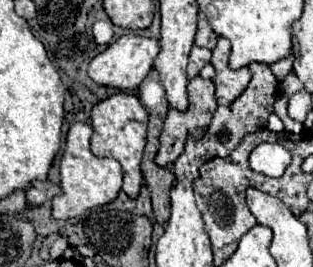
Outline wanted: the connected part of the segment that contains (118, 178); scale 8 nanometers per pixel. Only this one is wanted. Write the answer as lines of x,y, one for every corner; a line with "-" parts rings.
73,123
67,139
65,139
65,151
63,151
63,159
61,159
61,195
53,197
53,217
55,219
71,219
81,215
87,209
111,203
117,193
121,191
121,183
123,183
123,173
121,173
121,165
113,159
101,159
95,157
89,149
89,139
91,139
91,125
89,123

